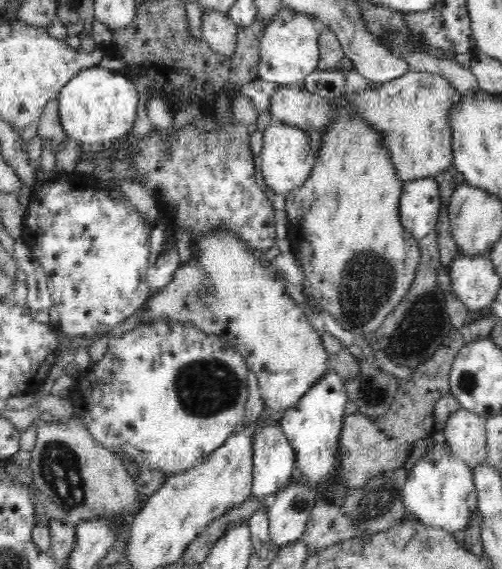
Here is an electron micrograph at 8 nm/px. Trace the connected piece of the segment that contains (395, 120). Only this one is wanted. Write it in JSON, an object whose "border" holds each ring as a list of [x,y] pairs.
{"border":[[[407,71],[403,76],[384,83],[369,85],[365,90],[356,93],[344,93],[344,106],[350,106],[360,114],[371,128],[382,136],[382,145],[388,152],[397,176],[403,181],[417,178],[433,177],[452,166],[453,149],[451,129],[448,127],[449,115],[453,105],[460,97],[458,90],[440,74],[430,72]]]}

